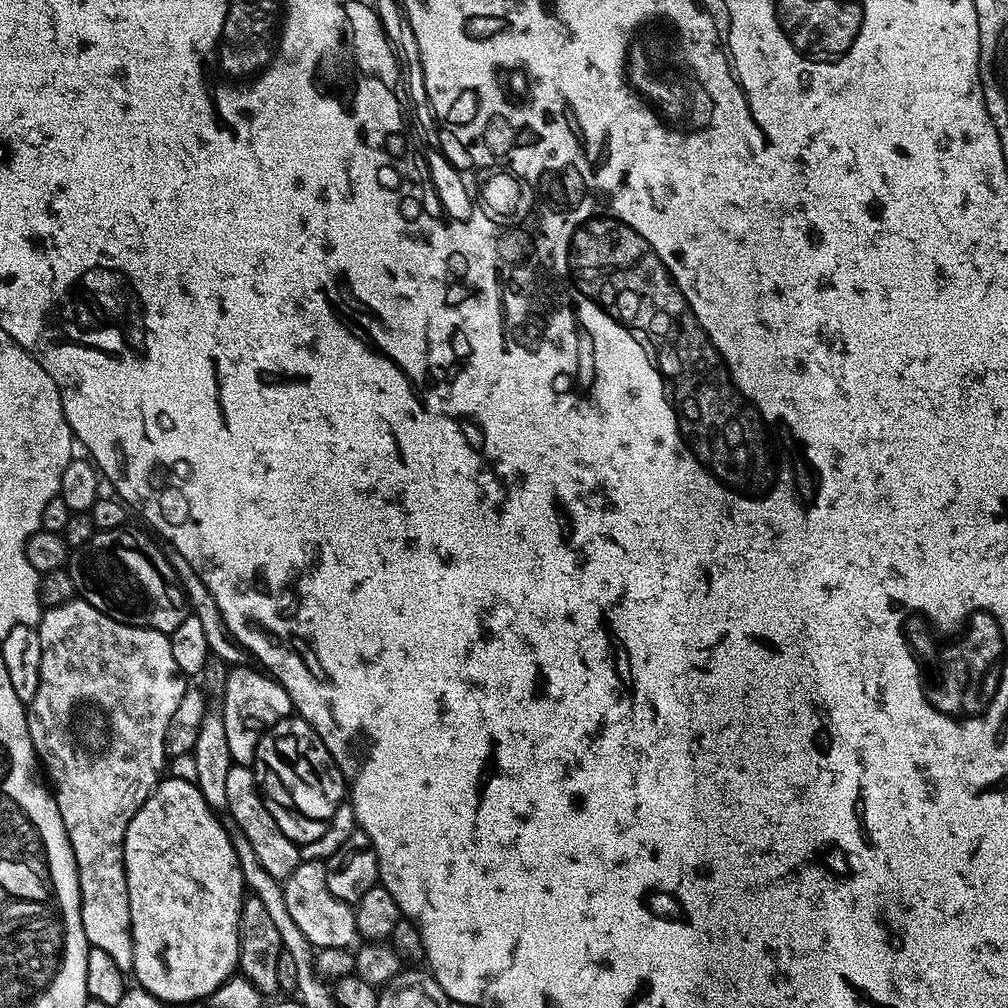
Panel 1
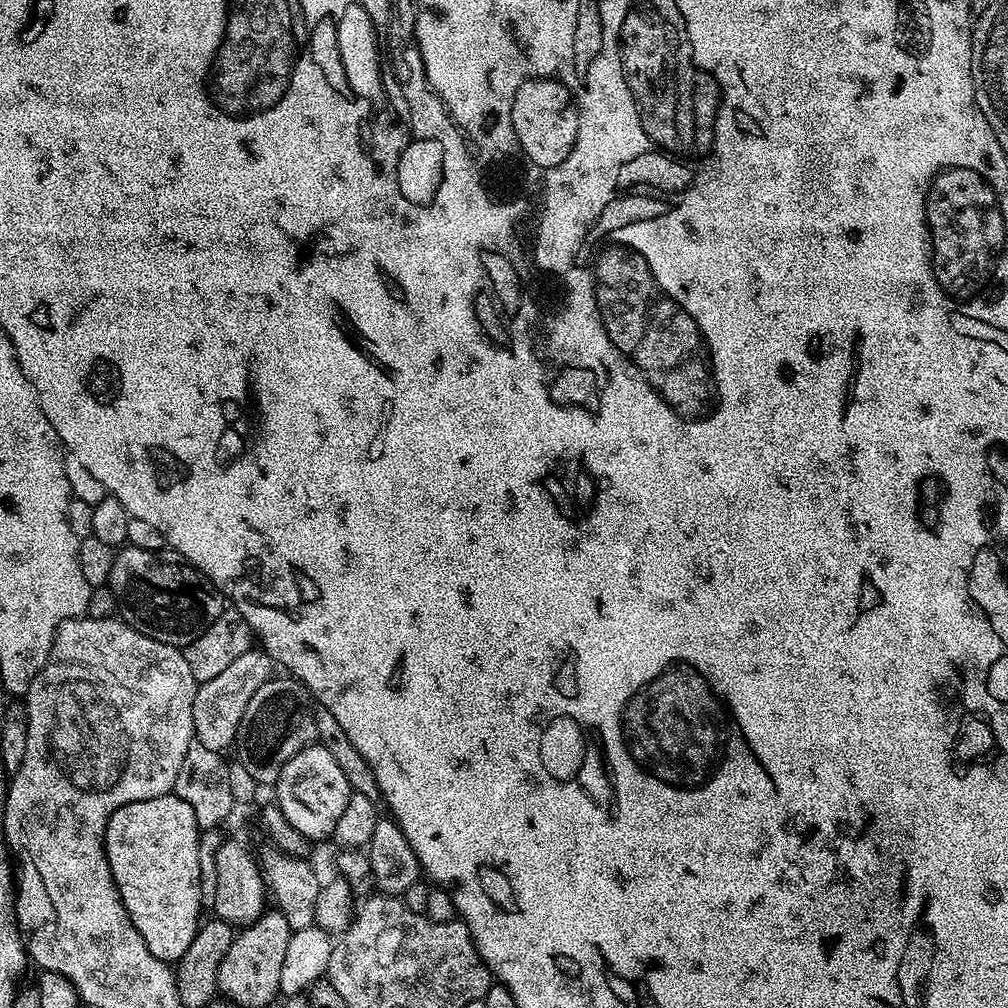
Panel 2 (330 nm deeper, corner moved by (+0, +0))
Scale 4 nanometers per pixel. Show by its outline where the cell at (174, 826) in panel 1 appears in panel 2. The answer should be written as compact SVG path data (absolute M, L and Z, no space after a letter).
M174 794L130 802L114 810L106 826L104 849L110 862L110 874L118 886L118 894L126 906L130 922L134 922L138 934L142 934L142 942L146 942L150 954L159 960L179 962L186 950L190 950L190 942L194 942L194 934L202 923L202 890L198 866L201 831L194 818L194 809Z

